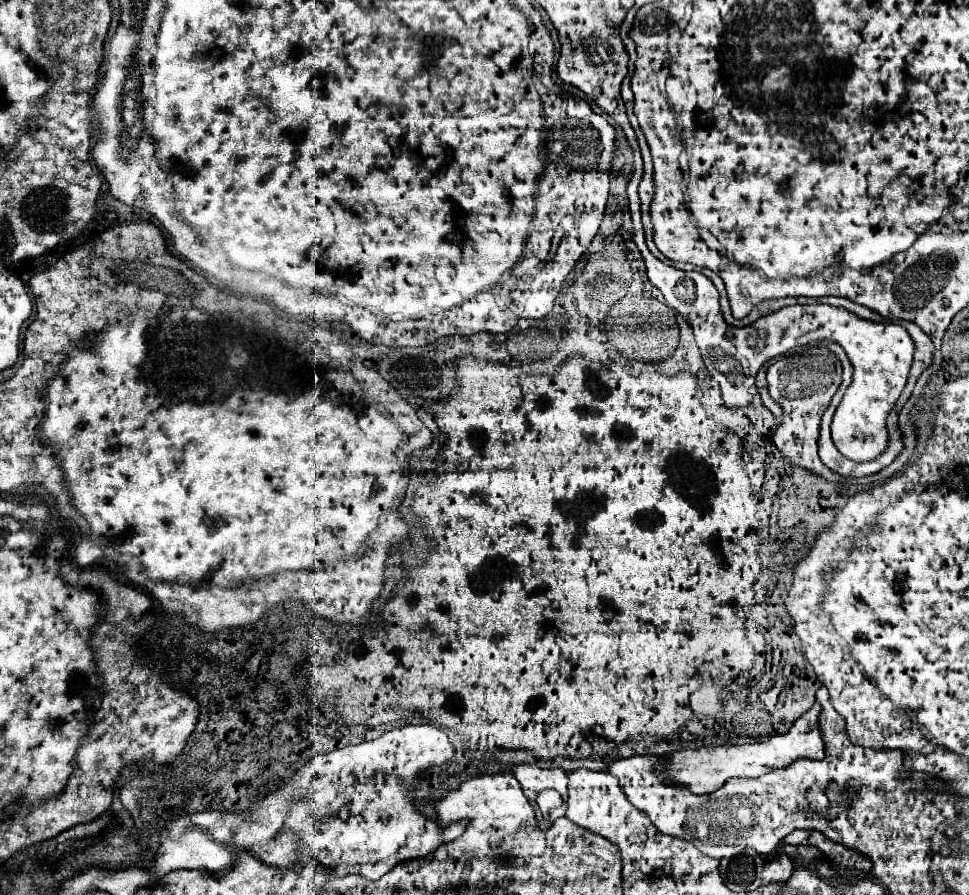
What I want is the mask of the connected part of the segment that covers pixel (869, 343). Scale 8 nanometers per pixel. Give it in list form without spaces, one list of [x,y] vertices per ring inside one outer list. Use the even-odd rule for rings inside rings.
[[[632,173],[630,175],[630,181],[628,181],[628,203],[630,203],[630,215],[632,215],[632,223],[634,223],[634,233],[632,233],[632,241],[636,243],[636,247],[640,249],[640,253],[642,253],[642,259],[644,259],[644,263],[646,263],[646,273],[648,273],[648,279],[650,279],[650,283],[656,287],[656,289],[660,289],[660,293],[664,295],[664,299],[666,299],[666,303],[670,305],[670,307],[674,307],[684,319],[686,319],[686,323],[692,327],[692,331],[694,331],[694,339],[696,339],[696,343],[698,343],[698,347],[700,347],[700,353],[702,353],[702,359],[704,359],[704,365],[706,365],[706,369],[708,369],[708,373],[712,375],[712,379],[714,381],[718,381],[718,385],[720,385],[720,391],[722,391],[722,399],[724,399],[724,403],[728,405],[728,407],[744,407],[744,405],[748,405],[750,401],[752,401],[752,395],[748,393],[748,389],[752,389],[752,381],[754,381],[754,377],[756,377],[756,373],[758,373],[758,369],[766,363],[766,361],[770,361],[770,359],[774,359],[774,357],[778,357],[778,355],[782,355],[782,353],[786,353],[786,351],[790,351],[790,349],[794,349],[794,347],[798,347],[798,345],[808,345],[808,343],[812,343],[812,341],[822,341],[822,339],[832,339],[832,341],[836,341],[844,351],[846,351],[846,357],[850,359],[850,363],[852,363],[852,367],[854,367],[854,375],[852,375],[852,383],[850,383],[850,387],[846,389],[846,393],[844,393],[844,397],[842,397],[842,401],[840,401],[840,405],[838,405],[838,409],[836,409],[836,413],[834,413],[834,421],[832,421],[832,439],[834,439],[834,445],[836,445],[836,449],[844,455],[844,457],[848,457],[848,459],[852,459],[852,461],[870,461],[870,459],[874,459],[874,457],[878,457],[882,451],[884,451],[884,447],[886,447],[886,439],[888,439],[888,433],[886,433],[886,417],[888,417],[888,413],[890,413],[890,409],[892,409],[892,405],[898,401],[898,397],[900,397],[900,393],[902,393],[902,389],[904,389],[904,385],[906,385],[906,379],[908,379],[908,371],[910,371],[910,365],[912,365],[912,355],[914,355],[914,343],[912,343],[912,337],[908,335],[908,331],[900,325],[900,323],[876,323],[876,321],[868,321],[868,319],[862,319],[862,317],[858,317],[858,315],[854,315],[854,313],[850,313],[850,311],[846,311],[844,307],[832,307],[832,305],[792,305],[792,307],[782,307],[780,311],[776,311],[776,313],[772,313],[772,315],[764,315],[764,317],[760,317],[760,319],[756,319],[752,325],[746,325],[746,327],[732,327],[732,325],[728,325],[726,321],[724,321],[724,317],[722,317],[722,313],[720,313],[720,303],[718,303],[718,291],[716,291],[716,287],[714,287],[714,283],[706,277],[706,275],[702,275],[702,273],[698,273],[698,271],[680,271],[680,269],[674,269],[674,267],[670,267],[670,265],[666,265],[666,263],[662,263],[660,259],[656,259],[650,251],[648,251],[648,247],[646,247],[646,239],[644,239],[644,227],[642,227],[642,221],[640,221],[640,199],[638,199],[638,177]]]

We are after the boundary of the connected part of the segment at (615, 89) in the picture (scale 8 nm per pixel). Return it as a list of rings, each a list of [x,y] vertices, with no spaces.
[[[602,17],[602,37],[574,37],[574,39],[570,39],[566,35],[560,35],[562,51],[560,51],[560,59],[556,63],[556,73],[562,83],[578,87],[588,97],[592,97],[594,103],[604,113],[610,113],[612,119],[622,127],[628,143],[632,147],[632,153],[636,153],[638,151],[636,135],[634,135],[634,129],[626,117],[624,101],[620,97],[620,83],[626,77],[626,63],[628,63],[628,53],[624,51],[624,45],[618,37],[620,23],[622,21],[606,21],[606,17]]]

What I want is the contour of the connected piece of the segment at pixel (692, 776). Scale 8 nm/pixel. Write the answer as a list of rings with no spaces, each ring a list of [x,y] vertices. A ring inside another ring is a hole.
[[[814,705],[810,711],[806,711],[784,735],[770,735],[766,741],[750,743],[750,745],[718,745],[718,747],[700,747],[700,749],[686,749],[676,751],[672,755],[672,767],[668,771],[658,771],[666,779],[678,783],[680,787],[690,789],[692,793],[704,793],[704,791],[716,791],[716,787],[722,787],[726,779],[732,777],[760,777],[764,773],[786,769],[798,759],[824,759],[824,741],[820,739],[818,731],[818,713],[820,705]]]

